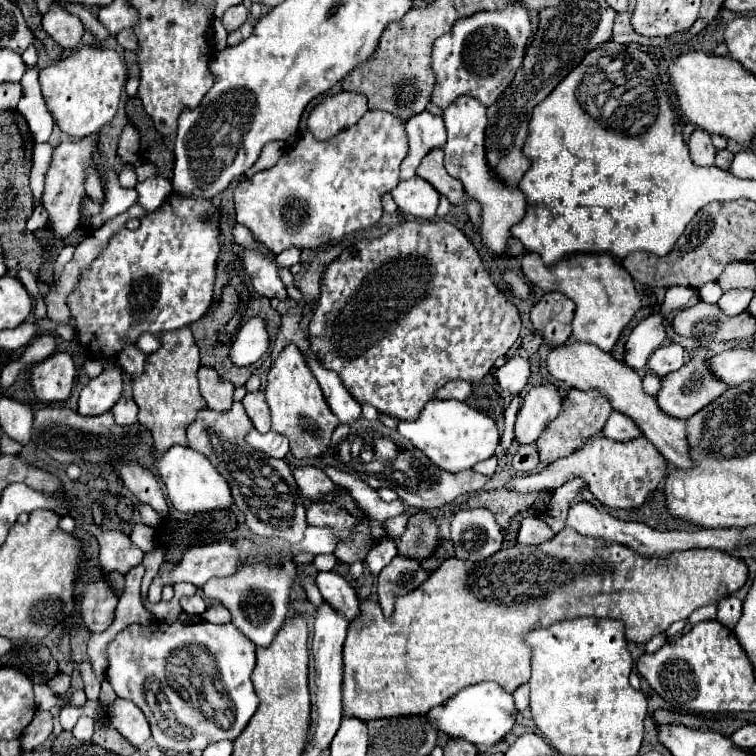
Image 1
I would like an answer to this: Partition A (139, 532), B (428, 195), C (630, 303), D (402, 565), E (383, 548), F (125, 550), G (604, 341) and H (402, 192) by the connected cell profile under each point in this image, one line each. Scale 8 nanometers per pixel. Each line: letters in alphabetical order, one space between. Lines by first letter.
A
B H
C G
D
E
F

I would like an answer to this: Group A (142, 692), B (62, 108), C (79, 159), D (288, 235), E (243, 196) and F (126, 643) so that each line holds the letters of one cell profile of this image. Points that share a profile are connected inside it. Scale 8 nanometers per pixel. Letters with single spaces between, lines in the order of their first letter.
A F
B
C
D E

